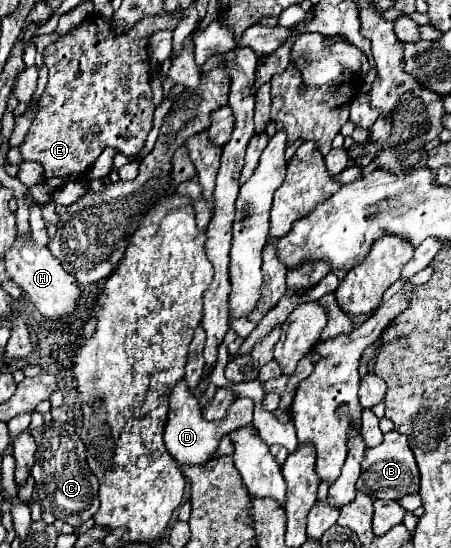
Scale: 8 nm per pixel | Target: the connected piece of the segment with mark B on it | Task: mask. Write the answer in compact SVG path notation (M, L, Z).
M390 431L384 435L384 441L380 445L366 449L364 459L362 459L362 475L360 475L356 487L360 491L366 491L374 499L400 499L400 497L418 493L418 489L420 489L418 467L416 467L416 461L410 451L406 435Z

